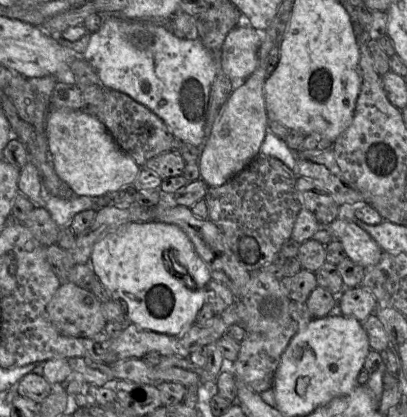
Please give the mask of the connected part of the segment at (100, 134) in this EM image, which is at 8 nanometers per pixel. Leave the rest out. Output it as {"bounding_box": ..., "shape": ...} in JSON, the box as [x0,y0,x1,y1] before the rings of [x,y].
{"bounding_box":[46,109,140,197],"shape":[[[49,109],[46,116],[48,152],[52,157],[54,172],[76,194],[96,194],[93,197],[113,193],[134,182],[140,167],[114,141],[104,124],[92,114],[82,110]]]}

